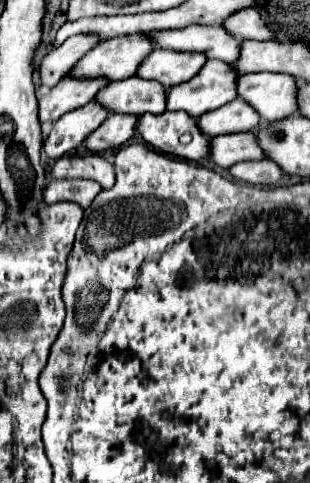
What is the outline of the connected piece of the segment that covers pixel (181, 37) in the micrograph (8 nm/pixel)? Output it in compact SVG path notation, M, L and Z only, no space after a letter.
M188 26L180 30L152 32L154 42L160 48L172 48L178 52L204 52L208 58L222 62L234 62L240 52L242 40L230 36L222 26Z

